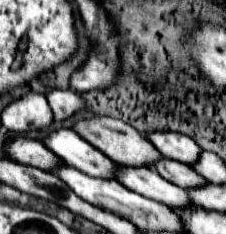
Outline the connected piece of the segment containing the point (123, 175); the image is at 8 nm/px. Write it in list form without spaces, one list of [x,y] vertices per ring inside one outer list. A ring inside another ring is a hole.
[[[120,166],[116,172],[116,178],[124,186],[128,186],[128,190],[142,194],[144,198],[152,198],[156,202],[162,202],[170,208],[194,206],[194,202],[188,198],[188,194],[184,194],[184,188],[174,186],[172,182],[160,178],[160,174],[156,174],[156,170]]]

